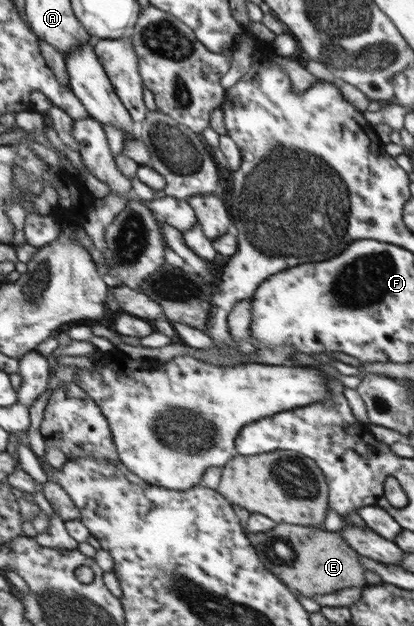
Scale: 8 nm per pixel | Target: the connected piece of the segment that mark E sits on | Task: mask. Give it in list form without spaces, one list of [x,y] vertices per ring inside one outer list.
[[[278,524],[271,531],[247,533],[247,537],[266,569],[295,593],[314,598],[344,587],[366,585],[364,567],[358,561],[360,555],[342,541],[339,532],[330,533],[314,526]]]

